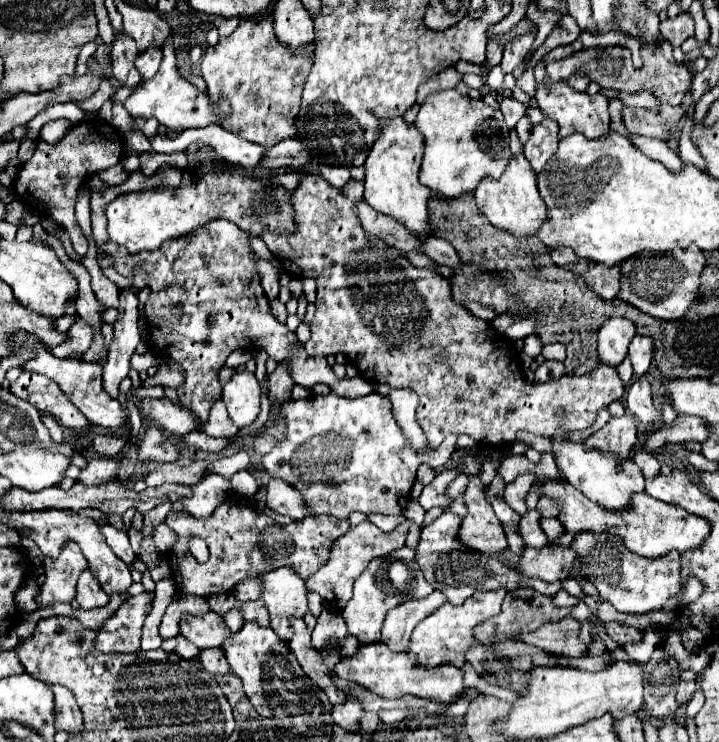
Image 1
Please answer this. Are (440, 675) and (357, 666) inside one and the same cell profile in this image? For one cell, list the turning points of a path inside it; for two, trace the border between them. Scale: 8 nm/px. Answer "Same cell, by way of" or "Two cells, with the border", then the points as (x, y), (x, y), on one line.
Same cell, by way of (427, 675), (396, 667)

